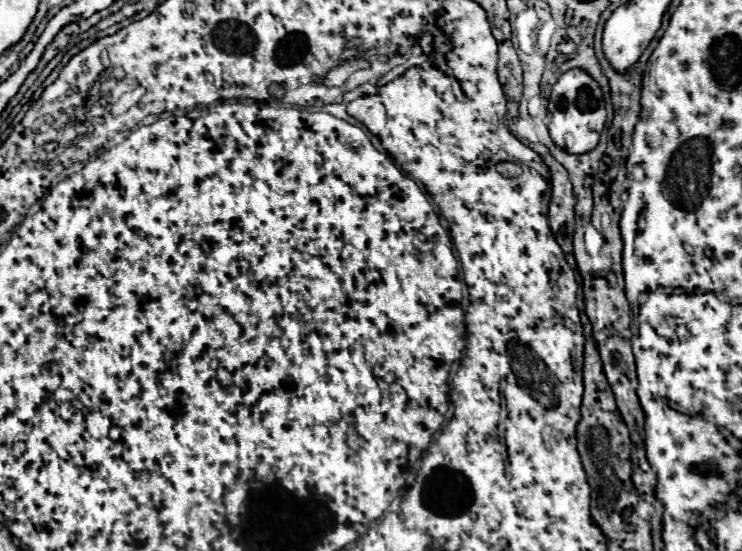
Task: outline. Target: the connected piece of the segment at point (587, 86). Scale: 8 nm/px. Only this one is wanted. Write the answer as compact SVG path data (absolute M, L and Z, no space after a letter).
M572 68L564 72L558 82L552 88L552 94L548 98L548 130L556 146L570 154L584 154L596 148L600 140L600 132L604 130L606 122L606 106L602 88L586 70Z

